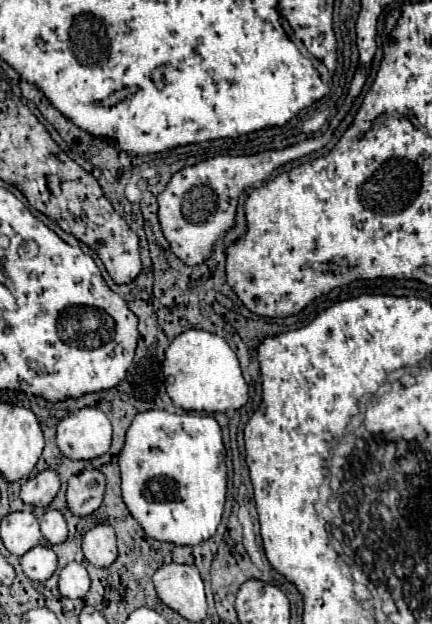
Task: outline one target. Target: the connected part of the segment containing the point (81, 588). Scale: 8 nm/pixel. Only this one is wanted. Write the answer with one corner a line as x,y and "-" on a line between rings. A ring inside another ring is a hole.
77,562
67,564
59,574
59,592
65,598
83,598
89,590
89,584
91,580
87,570

